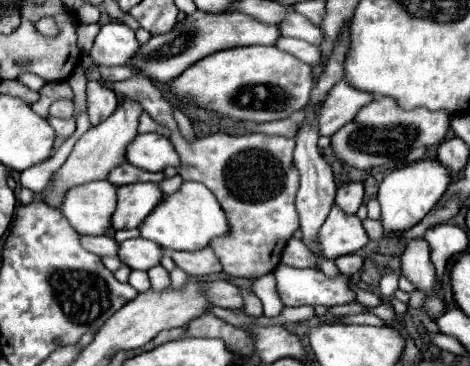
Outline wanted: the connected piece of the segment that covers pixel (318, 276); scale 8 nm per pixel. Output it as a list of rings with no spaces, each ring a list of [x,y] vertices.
[[[278,264],[274,274],[284,306],[338,306],[356,300],[356,294],[348,288],[348,276],[326,278],[316,268],[292,268],[286,264]]]

